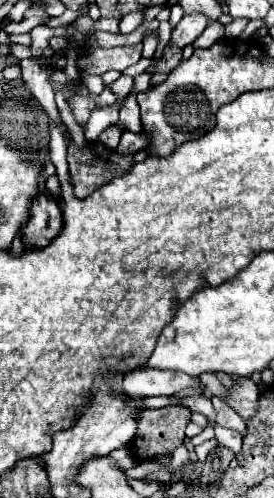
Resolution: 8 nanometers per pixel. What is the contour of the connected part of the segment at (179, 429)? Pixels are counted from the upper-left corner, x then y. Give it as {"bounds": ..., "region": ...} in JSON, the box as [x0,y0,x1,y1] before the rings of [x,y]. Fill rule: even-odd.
{"bounds":[130,406,190,460],"region":[[[168,406],[144,410],[138,418],[138,434],[130,450],[148,460],[148,452],[174,452],[184,442],[184,430],[190,422],[190,410],[184,406]]]}

